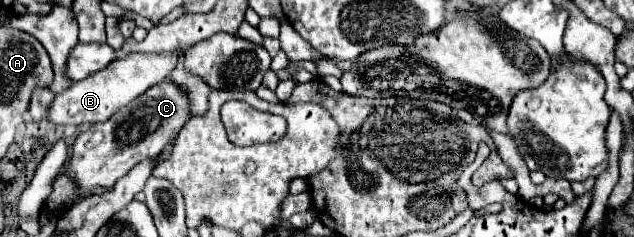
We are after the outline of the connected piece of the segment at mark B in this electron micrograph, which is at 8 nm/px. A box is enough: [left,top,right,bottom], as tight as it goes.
[46,54,176,126]

